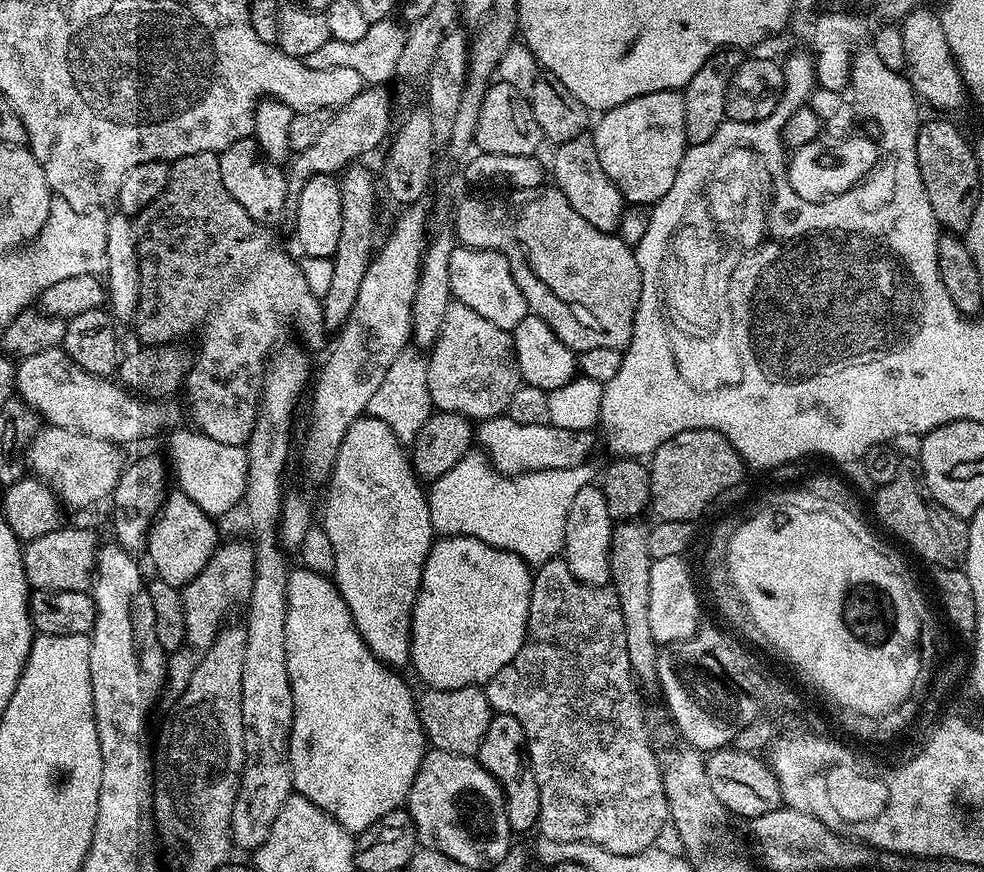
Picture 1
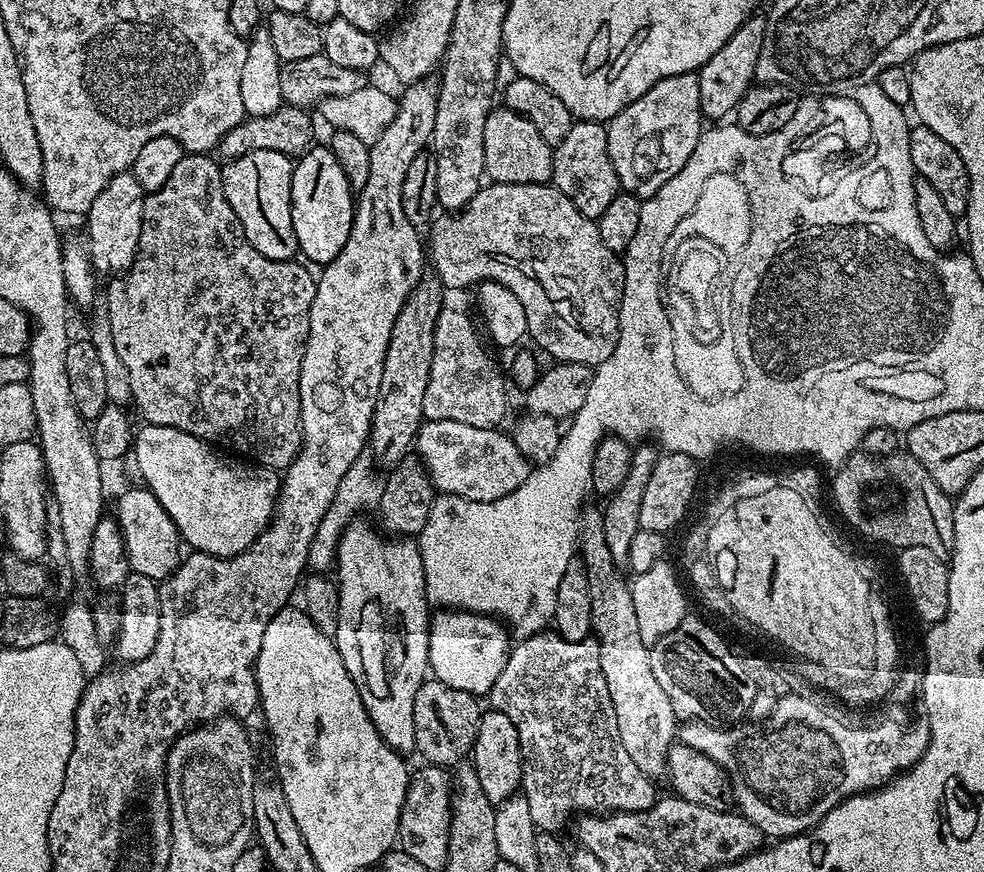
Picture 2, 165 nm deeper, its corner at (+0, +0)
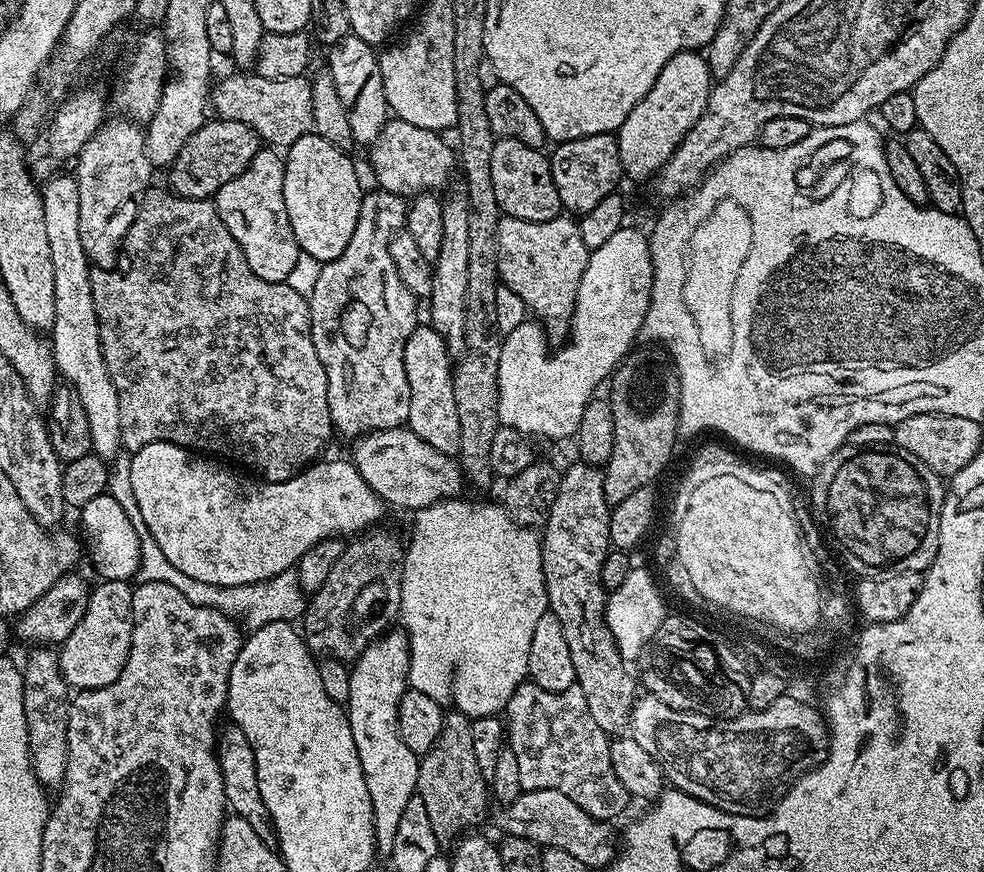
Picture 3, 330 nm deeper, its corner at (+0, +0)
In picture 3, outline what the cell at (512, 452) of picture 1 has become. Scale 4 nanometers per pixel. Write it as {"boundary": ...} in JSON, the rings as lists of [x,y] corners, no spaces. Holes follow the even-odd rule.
{"boundary":[[[407,426],[367,433],[359,437],[355,444],[356,449],[350,453],[350,459],[355,464],[358,474],[362,474],[366,486],[370,486],[370,490],[374,490],[374,494],[378,494],[385,505],[392,507],[393,504],[396,508],[419,510],[437,504],[439,500],[459,497],[463,493],[460,491],[466,488],[466,477],[463,468],[460,467],[459,459],[434,450],[434,446],[422,442],[422,438],[418,438],[418,434],[414,434]]]}

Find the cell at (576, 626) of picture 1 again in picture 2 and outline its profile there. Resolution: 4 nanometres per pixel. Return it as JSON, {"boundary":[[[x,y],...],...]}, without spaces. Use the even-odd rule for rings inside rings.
{"boundary":[[[545,630],[536,632],[532,636],[525,636],[519,641],[520,645],[513,647],[508,653],[508,661],[502,670],[502,674],[498,674],[498,682],[494,682],[490,693],[491,707],[498,712],[504,712],[506,715],[513,717],[517,724],[520,725],[521,733],[526,737],[527,743],[530,745],[530,760],[536,763],[536,780],[532,778],[525,779],[522,785],[522,794],[526,798],[526,802],[530,802],[530,814],[534,818],[537,829],[540,832],[559,833],[560,827],[568,820],[571,812],[580,812],[579,814],[611,814],[614,812],[641,812],[646,810],[650,805],[656,803],[658,799],[658,791],[653,781],[642,770],[638,770],[638,766],[634,764],[634,758],[630,758],[630,754],[626,752],[626,746],[620,741],[618,734],[618,722],[614,714],[614,702],[610,700],[610,686],[606,684],[606,674],[602,672],[600,665],[600,645],[595,639],[585,638],[578,642],[570,642],[561,638],[560,633],[555,630]]]}

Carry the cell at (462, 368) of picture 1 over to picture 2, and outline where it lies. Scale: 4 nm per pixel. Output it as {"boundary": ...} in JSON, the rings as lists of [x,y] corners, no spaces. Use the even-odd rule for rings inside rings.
{"boundary":[[[441,308],[434,330],[433,362],[426,385],[424,420],[453,420],[479,428],[494,428],[507,414],[509,385],[505,373],[504,376],[500,373],[495,358],[488,353],[489,345],[478,324],[477,328],[466,309]]]}

